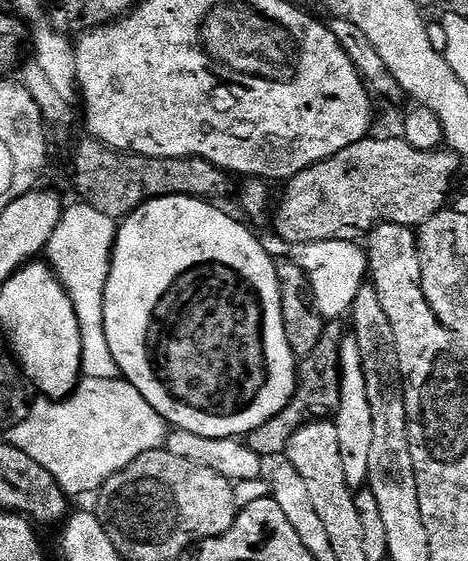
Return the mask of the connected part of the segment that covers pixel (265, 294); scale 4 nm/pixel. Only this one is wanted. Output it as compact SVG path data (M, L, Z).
M157 197L154 201L148 201L146 205L138 207L131 216L124 218L124 220L120 222L117 231L117 242L113 245L113 262L109 268L109 278L107 279L107 287L105 288L103 323L107 331L107 344L111 347L111 355L115 355L115 363L119 363L119 367L121 368L121 377L133 384L139 393L143 395L143 399L147 399L147 403L149 403L173 429L191 431L191 435L199 435L207 439L223 439L224 437L241 439L251 431L255 431L255 427L263 427L263 423L267 423L267 419L279 415L279 411L283 411L283 407L287 407L287 403L292 399L293 392L297 390L299 384L299 361L288 345L287 332L284 330L285 320L283 319L281 292L279 291L279 279L277 278L277 267L274 258L269 258L269 253L261 246L260 239L257 238L247 226L240 225L235 218L228 217L223 210L216 209L217 207L216 204L201 201L198 197Z

